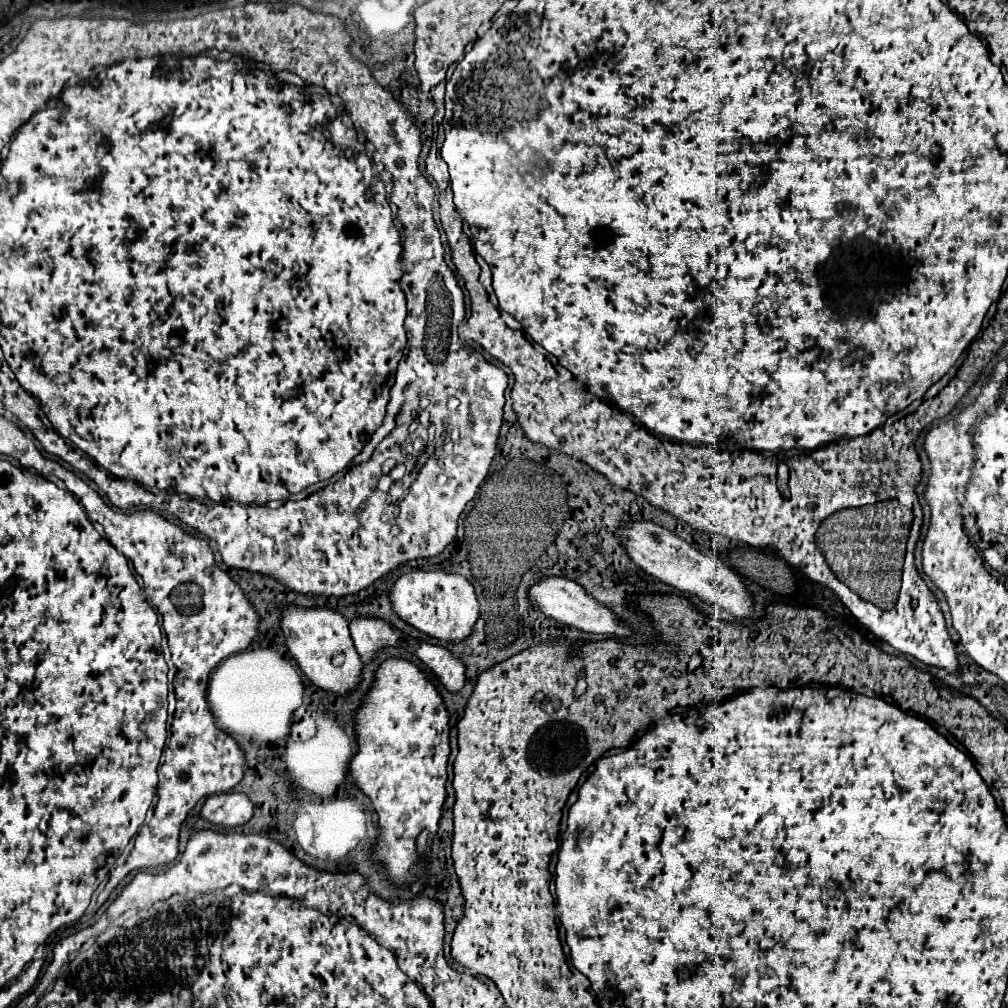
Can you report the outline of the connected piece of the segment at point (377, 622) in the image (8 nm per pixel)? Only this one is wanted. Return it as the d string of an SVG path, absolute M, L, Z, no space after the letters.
M355 617L349 623L349 631L363 663L369 663L377 649L395 643L395 631L385 619L379 617Z

